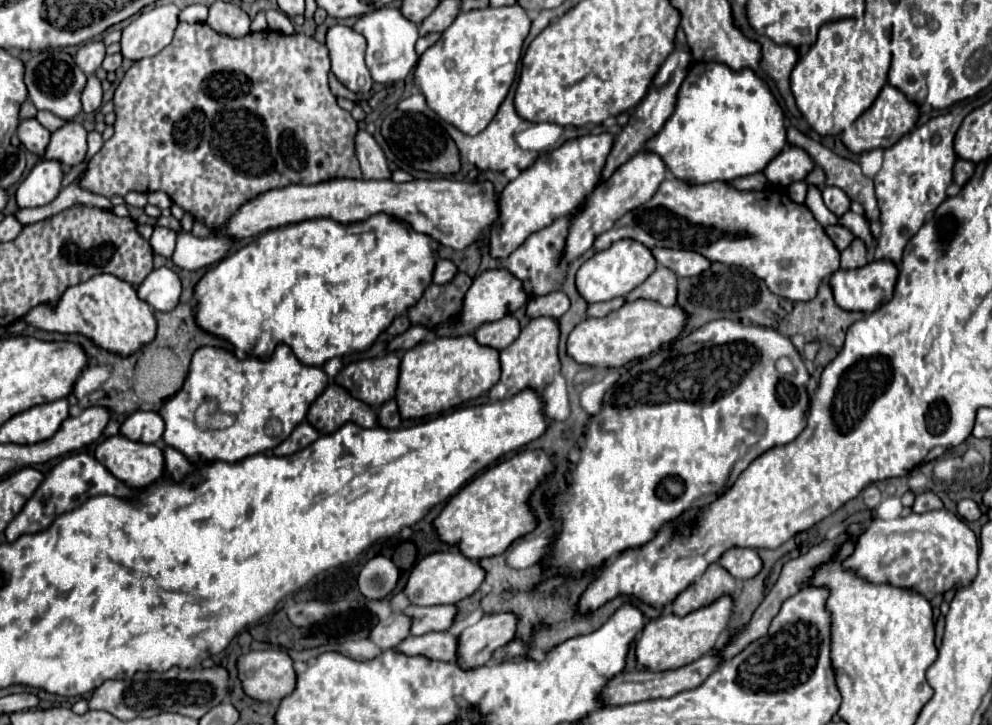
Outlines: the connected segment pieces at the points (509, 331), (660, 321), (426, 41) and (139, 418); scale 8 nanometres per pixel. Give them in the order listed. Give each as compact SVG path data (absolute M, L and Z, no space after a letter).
M507 316L507 318L501 318L497 322L483 324L475 332L475 340L479 344L495 348L495 350L507 348L517 336L519 336L519 322L515 320L515 316Z
M635 300L623 304L619 310L605 318L585 318L567 338L567 354L583 366L593 368L619 368L635 358L657 352L663 344L675 340L683 330L683 314L675 306L665 308L651 300Z
M427 34L427 36L419 36L419 40L417 40L417 44L415 44L415 50L417 50L417 54L423 54L429 46L433 46L437 40L439 40L439 36L441 34Z
M137 410L121 424L119 434L135 442L157 444L163 436L163 430L165 430L165 422L157 412Z

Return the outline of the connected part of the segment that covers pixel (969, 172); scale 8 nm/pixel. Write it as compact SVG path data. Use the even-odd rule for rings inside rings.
M957 160L953 166L953 182L957 186L963 186L975 172L975 164L967 162L967 160Z

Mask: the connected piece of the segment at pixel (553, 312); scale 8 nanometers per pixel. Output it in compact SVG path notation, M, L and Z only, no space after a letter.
M557 290L549 292L545 296L531 298L527 304L527 316L529 318L539 318L539 316L549 316L549 318L559 318L569 310L569 298Z

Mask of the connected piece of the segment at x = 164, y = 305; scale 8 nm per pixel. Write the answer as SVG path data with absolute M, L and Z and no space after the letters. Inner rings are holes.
M157 268L137 288L137 296L153 310L173 310L181 296L179 276L169 268Z

